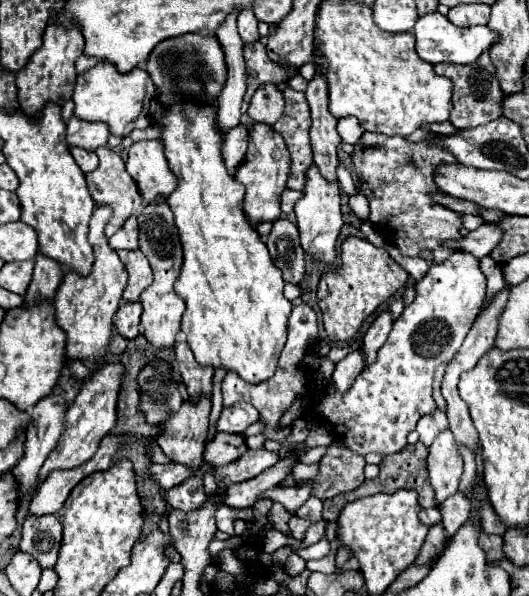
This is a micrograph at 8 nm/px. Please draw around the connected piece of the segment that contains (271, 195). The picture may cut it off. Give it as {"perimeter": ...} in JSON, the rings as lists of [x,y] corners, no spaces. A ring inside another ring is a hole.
{"perimeter":[[[258,122],[248,130],[248,152],[240,168],[236,170],[234,178],[246,186],[246,196],[244,196],[244,214],[246,218],[256,224],[256,222],[274,222],[280,218],[280,194],[286,188],[286,178],[288,178],[288,148],[286,142],[280,134],[270,124]]]}

